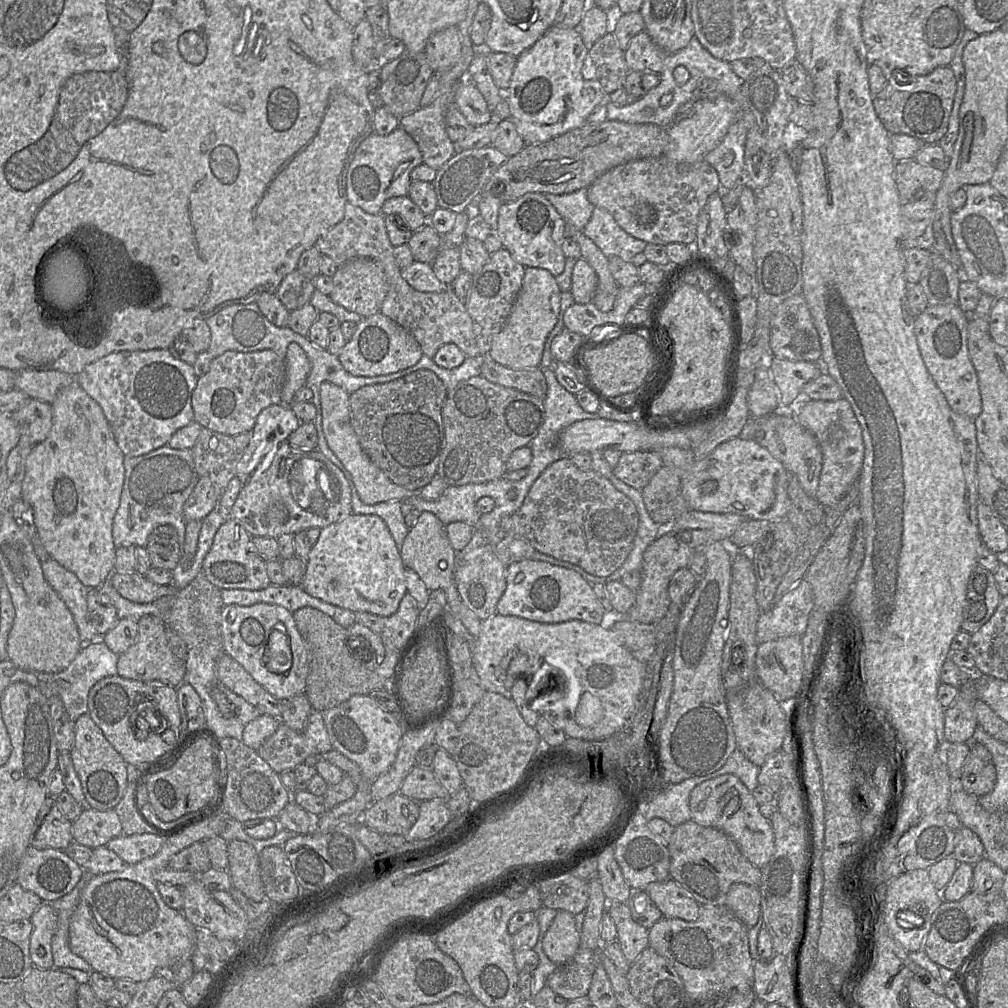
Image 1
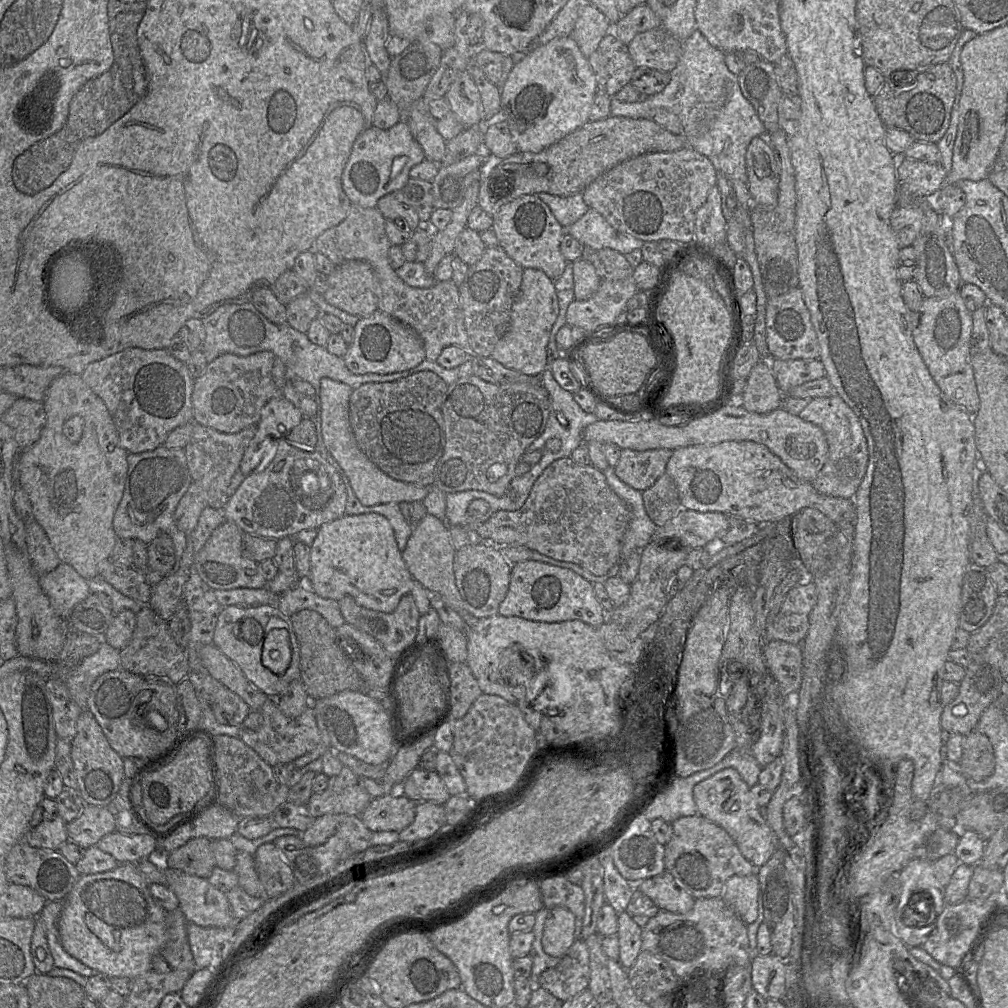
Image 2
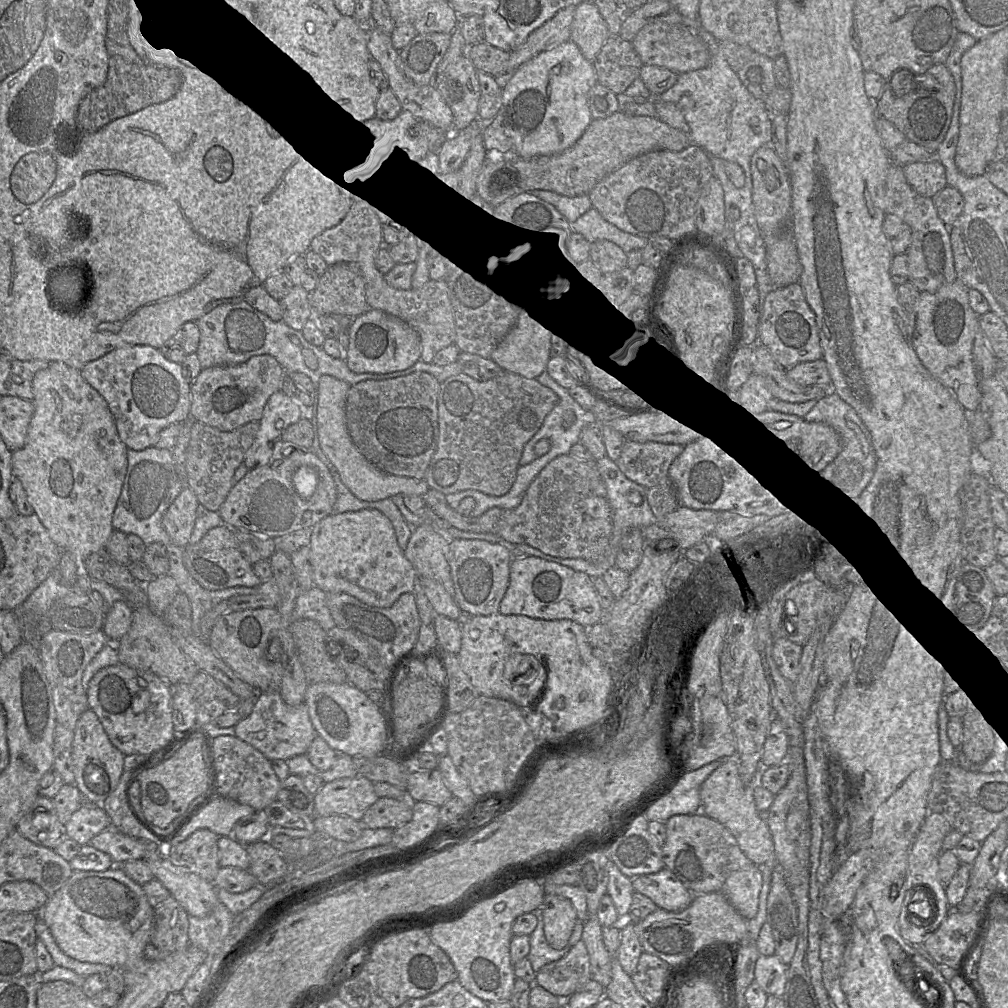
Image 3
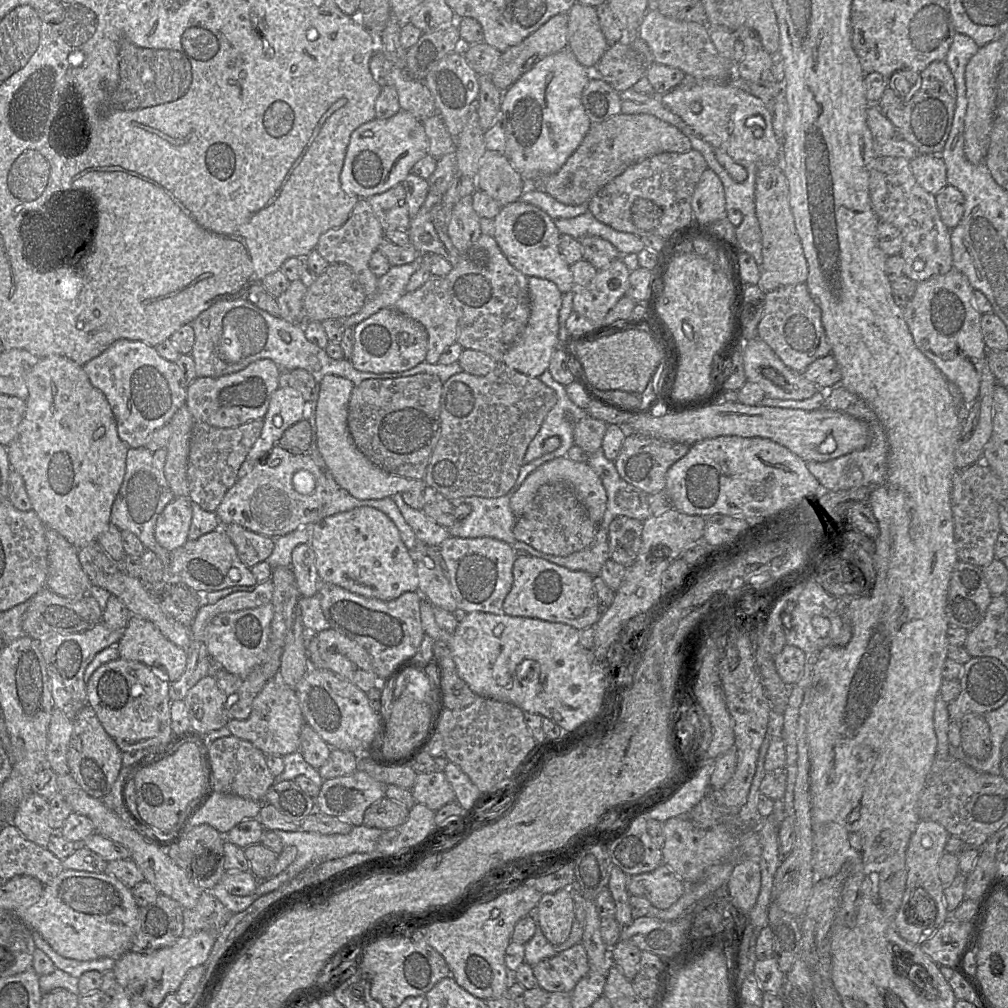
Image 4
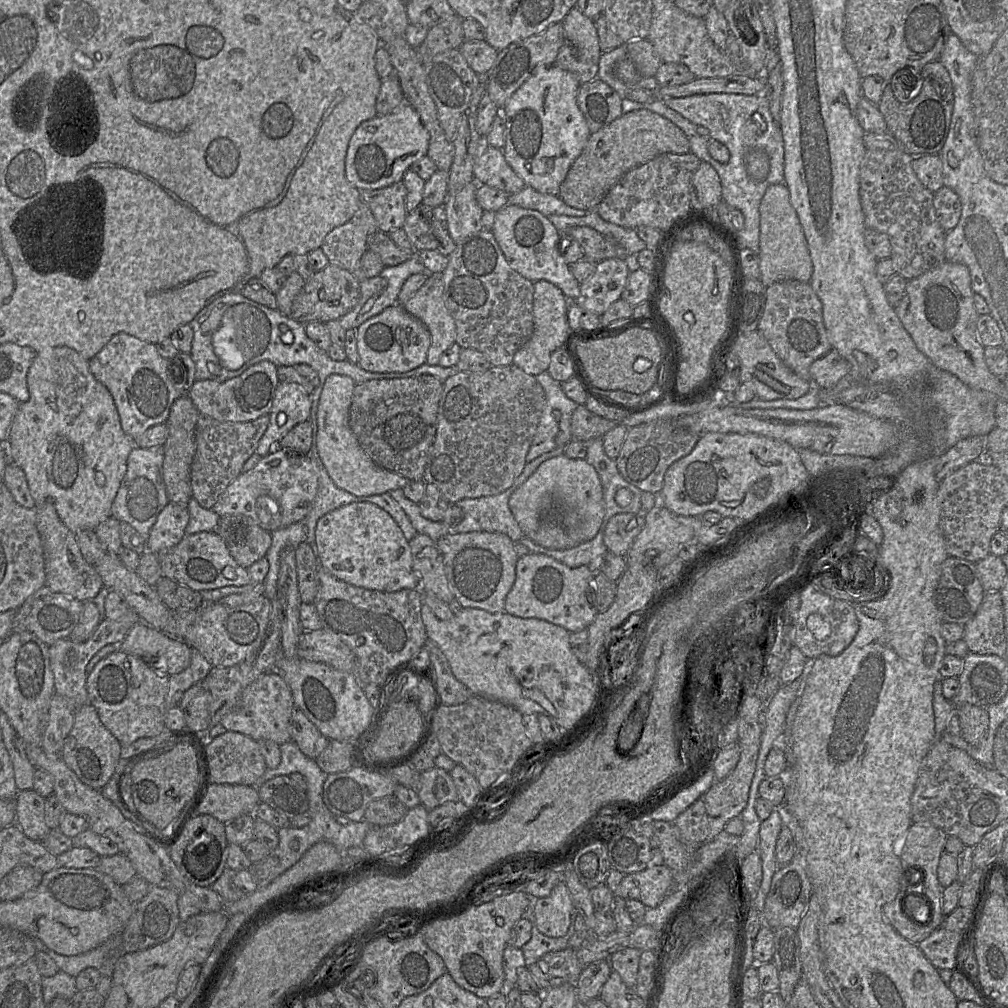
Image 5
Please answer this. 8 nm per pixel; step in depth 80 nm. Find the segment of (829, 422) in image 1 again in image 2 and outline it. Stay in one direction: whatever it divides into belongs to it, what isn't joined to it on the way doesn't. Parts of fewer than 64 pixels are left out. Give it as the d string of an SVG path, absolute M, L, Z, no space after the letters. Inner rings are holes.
M837 394L821 398L797 398L782 395L779 408L784 408L790 414L817 425L825 434L828 444L827 460L812 482L817 492L833 497L854 499L865 476L869 454L863 429L853 410Z

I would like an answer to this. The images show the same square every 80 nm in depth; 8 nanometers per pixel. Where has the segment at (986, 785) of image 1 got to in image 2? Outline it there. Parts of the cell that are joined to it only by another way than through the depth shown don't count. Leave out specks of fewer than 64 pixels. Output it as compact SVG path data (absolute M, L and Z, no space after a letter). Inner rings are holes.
M975 729L963 736L960 771L966 778L976 782L983 781L993 774L995 768L992 744L986 735Z

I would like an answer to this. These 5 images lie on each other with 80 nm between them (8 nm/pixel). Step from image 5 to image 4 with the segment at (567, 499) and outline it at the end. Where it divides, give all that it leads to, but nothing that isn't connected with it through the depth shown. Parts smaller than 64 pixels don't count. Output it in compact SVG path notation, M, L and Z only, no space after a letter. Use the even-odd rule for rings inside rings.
M567 456L545 462L526 477L510 499L510 508L515 516L519 517L524 513L525 508L532 501L540 486L552 481L568 483L586 509L590 520L597 526L601 524L607 504L607 494L601 479L588 463L573 461Z

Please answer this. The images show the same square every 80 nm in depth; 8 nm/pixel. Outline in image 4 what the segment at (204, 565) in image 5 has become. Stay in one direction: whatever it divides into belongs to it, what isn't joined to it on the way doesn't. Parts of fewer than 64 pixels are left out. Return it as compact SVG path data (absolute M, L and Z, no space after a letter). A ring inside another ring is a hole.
M222 527L204 534L197 540L188 540L171 551L170 572L193 592L219 591L234 586L254 587L258 583L251 569L239 559L233 542Z

